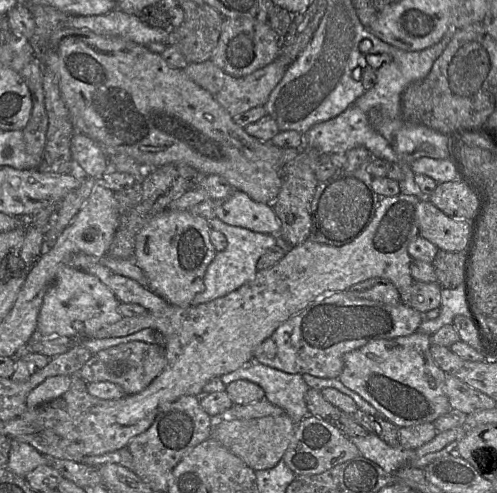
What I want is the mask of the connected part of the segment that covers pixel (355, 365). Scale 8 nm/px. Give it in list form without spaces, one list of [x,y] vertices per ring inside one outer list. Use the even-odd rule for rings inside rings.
[[[420,331],[408,336],[370,341],[344,355],[344,367],[338,379],[399,428],[433,423],[452,409],[445,394],[446,373],[434,361],[430,346],[431,335]]]

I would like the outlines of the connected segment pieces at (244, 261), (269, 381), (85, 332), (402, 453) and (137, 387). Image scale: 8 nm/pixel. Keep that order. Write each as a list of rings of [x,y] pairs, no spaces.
[[[218,218],[208,221],[210,228],[220,231],[227,239],[227,246],[223,251],[216,252],[215,257],[208,265],[204,275],[204,290],[198,293],[192,305],[199,305],[223,297],[249,281],[252,281],[256,275],[256,264],[259,258],[270,248],[277,245],[278,238],[270,234],[253,232],[251,230],[231,226]]]
[[[254,360],[230,373],[222,375],[220,378],[225,385],[239,379],[249,380],[259,385],[265,392],[265,399],[282,408],[295,425],[309,413],[305,401],[305,394],[309,387],[302,374],[287,373]]]
[[[66,264],[59,268],[55,281],[44,295],[36,332],[43,336],[94,338],[99,329],[122,319],[118,305],[115,294],[96,276]]]
[[[373,433],[365,436],[348,437],[365,458],[378,464],[386,472],[395,472],[408,466],[416,449],[406,449],[401,445],[390,446]]]
[[[131,341],[92,354],[79,371],[87,382],[108,381],[119,385],[127,395],[144,390],[165,368],[167,363],[163,346],[143,341]]]

